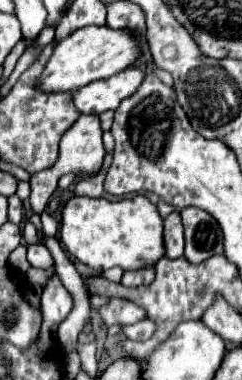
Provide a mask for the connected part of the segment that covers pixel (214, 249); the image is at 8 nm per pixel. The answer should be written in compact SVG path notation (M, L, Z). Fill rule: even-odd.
M186 207L180 211L182 223L184 223L184 257L190 263L202 263L214 255L224 253L222 243L222 231L218 223L202 209Z

